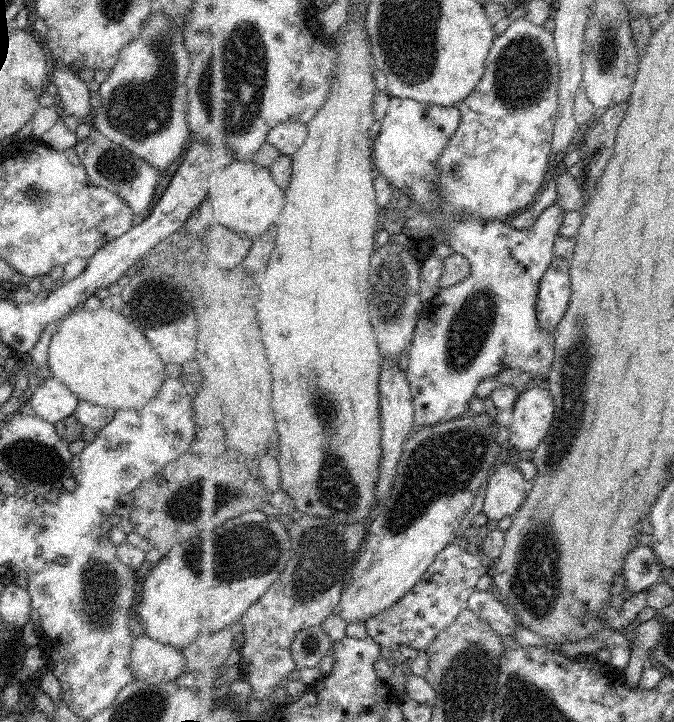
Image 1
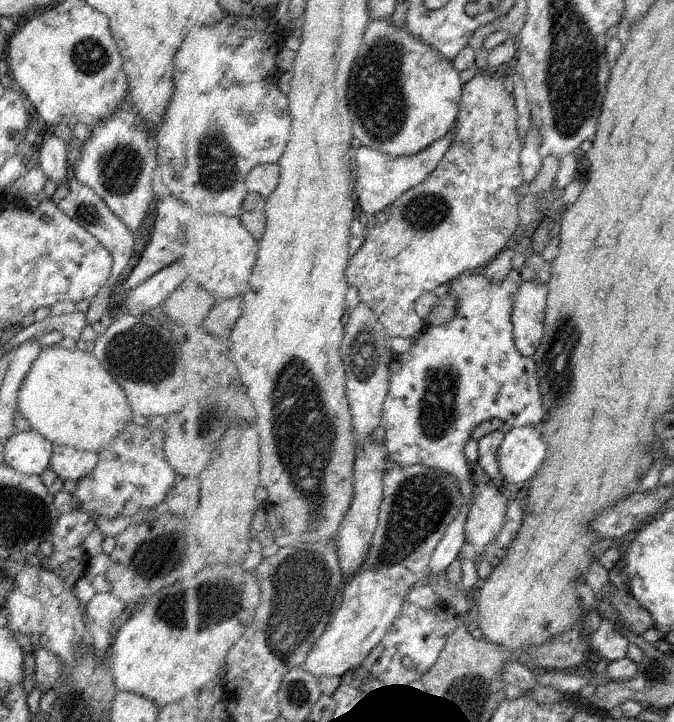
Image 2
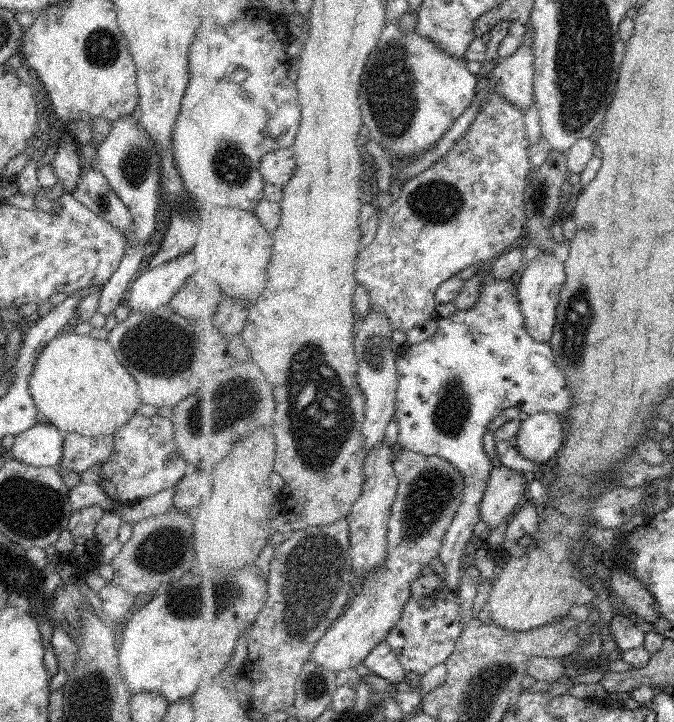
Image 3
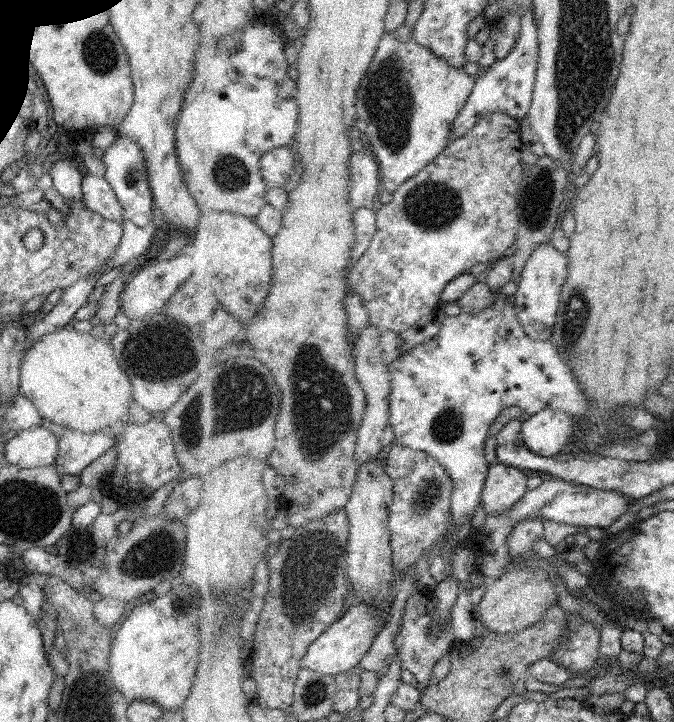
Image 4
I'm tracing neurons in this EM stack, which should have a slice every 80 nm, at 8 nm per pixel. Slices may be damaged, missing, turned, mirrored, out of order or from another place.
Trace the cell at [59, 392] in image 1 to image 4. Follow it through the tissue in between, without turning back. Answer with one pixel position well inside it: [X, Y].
[34, 448]

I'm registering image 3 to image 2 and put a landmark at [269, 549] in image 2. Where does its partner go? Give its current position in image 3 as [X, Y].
[285, 537]

